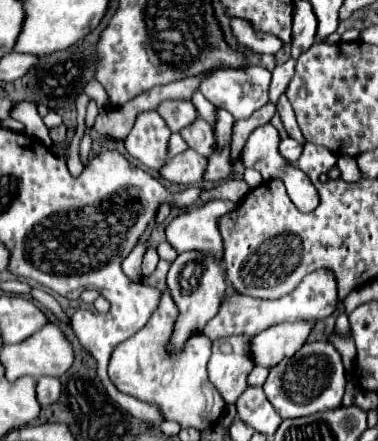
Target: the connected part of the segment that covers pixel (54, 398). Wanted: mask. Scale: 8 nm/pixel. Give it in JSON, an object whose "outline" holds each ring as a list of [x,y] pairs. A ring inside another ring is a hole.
{"outline":[[[38,378],[36,394],[38,394],[38,402],[40,404],[54,404],[54,402],[58,402],[60,390],[62,390],[60,378]]]}

